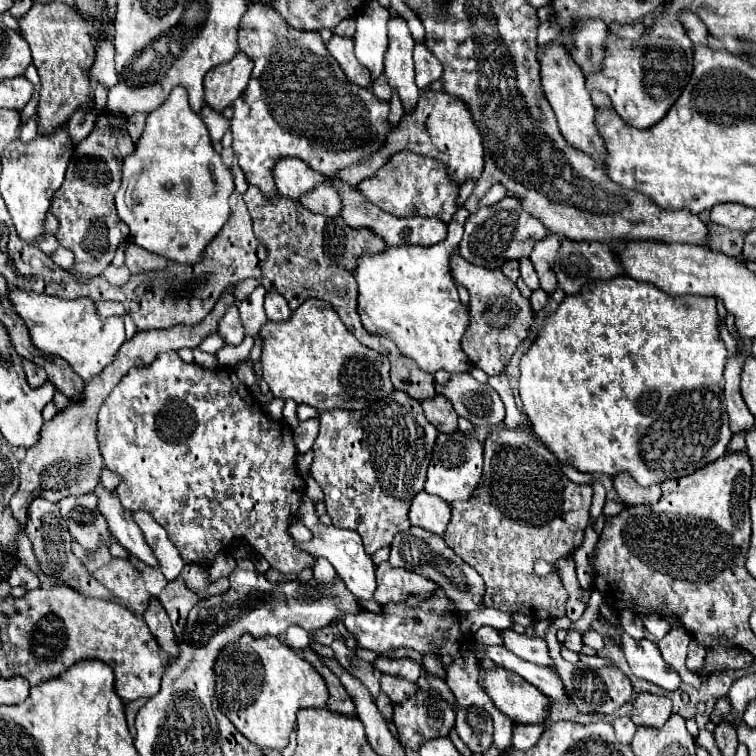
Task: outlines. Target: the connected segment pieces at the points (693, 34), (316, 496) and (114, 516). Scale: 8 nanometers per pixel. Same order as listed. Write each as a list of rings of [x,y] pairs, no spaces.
[[[684,10],[684,14],[680,14],[680,20],[684,22],[686,34],[694,42],[694,46],[706,46],[708,44],[708,30],[702,24],[702,20],[696,18],[696,14]]]
[[[307,477],[305,480],[305,495],[312,501],[324,500],[324,493],[319,484],[311,477]]]
[[[100,484],[94,490],[94,496],[98,498],[98,510],[106,518],[110,534],[136,558],[140,558],[144,564],[158,568],[158,560],[154,558],[152,550],[144,542],[144,536],[138,528],[138,524],[132,520],[132,512],[126,510],[116,492],[110,492],[102,488]]]

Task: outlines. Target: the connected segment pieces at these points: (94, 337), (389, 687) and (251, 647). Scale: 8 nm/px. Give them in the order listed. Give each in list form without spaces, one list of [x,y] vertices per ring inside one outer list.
[[[16,286],[8,288],[6,298],[12,304],[12,310],[24,320],[32,344],[44,354],[66,360],[84,382],[96,378],[104,370],[104,366],[112,362],[112,358],[116,356],[116,352],[126,340],[122,318],[112,316],[106,322],[100,322],[96,316],[96,306],[88,298],[62,300],[56,296],[48,296],[44,292],[34,292]]]
[[[382,674],[380,688],[382,688],[382,692],[386,692],[390,696],[392,702],[402,702],[404,698],[410,698],[412,694],[416,694],[418,684],[412,684],[408,680],[404,680],[404,678],[398,678],[398,676]]]
[[[242,634],[238,642],[226,644],[220,650],[214,674],[220,710],[240,734],[260,748],[286,748],[296,712],[300,708],[322,708],[328,700],[324,678],[276,636],[254,638],[252,634]]]

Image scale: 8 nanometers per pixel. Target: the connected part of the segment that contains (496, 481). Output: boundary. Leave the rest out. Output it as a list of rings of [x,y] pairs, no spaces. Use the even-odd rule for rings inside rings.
[[[502,428],[492,432],[484,442],[484,474],[466,502],[452,502],[452,520],[446,528],[444,542],[470,564],[486,582],[484,606],[508,614],[520,612],[532,620],[554,620],[566,616],[566,590],[552,570],[546,576],[534,572],[536,560],[546,560],[550,566],[576,550],[584,538],[584,528],[590,522],[592,486],[570,482],[560,468],[556,456],[540,442],[532,440],[526,430]]]

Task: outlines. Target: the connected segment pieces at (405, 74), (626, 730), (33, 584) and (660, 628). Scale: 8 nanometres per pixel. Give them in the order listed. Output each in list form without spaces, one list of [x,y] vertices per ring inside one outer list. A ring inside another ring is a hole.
[[[396,16],[388,22],[388,50],[384,58],[384,76],[394,92],[398,92],[404,114],[410,114],[420,98],[420,90],[414,84],[414,38],[404,18]]]
[[[622,716],[622,718],[616,718],[614,720],[614,730],[616,730],[616,740],[618,742],[630,744],[632,742],[632,736],[636,732],[636,724],[628,716]]]
[[[16,564],[16,568],[8,574],[8,584],[10,586],[22,586],[26,590],[32,590],[32,588],[38,588],[38,576],[24,564]]]
[[[656,614],[644,616],[642,622],[644,622],[644,626],[646,626],[646,630],[648,630],[648,634],[650,634],[652,640],[662,640],[670,632],[670,628],[672,628],[664,618],[660,618]]]

